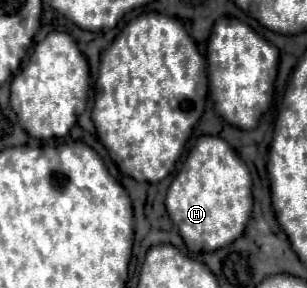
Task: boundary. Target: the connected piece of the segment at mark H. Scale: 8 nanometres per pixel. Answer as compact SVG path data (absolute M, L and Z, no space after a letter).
M201 136L167 190L165 208L191 252L215 252L237 240L251 216L251 174L239 154L217 136Z

